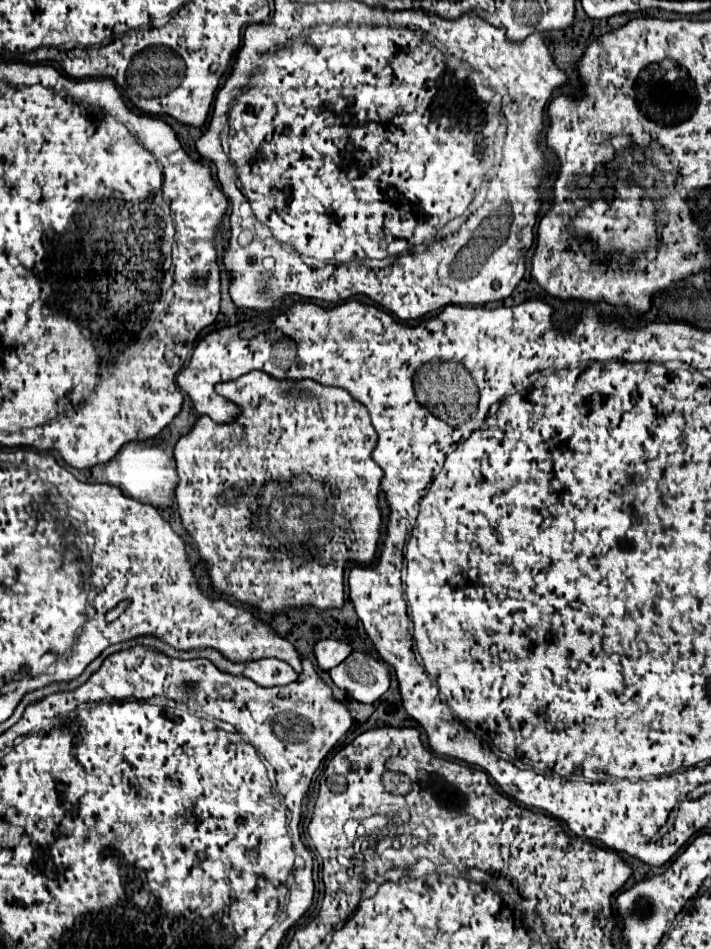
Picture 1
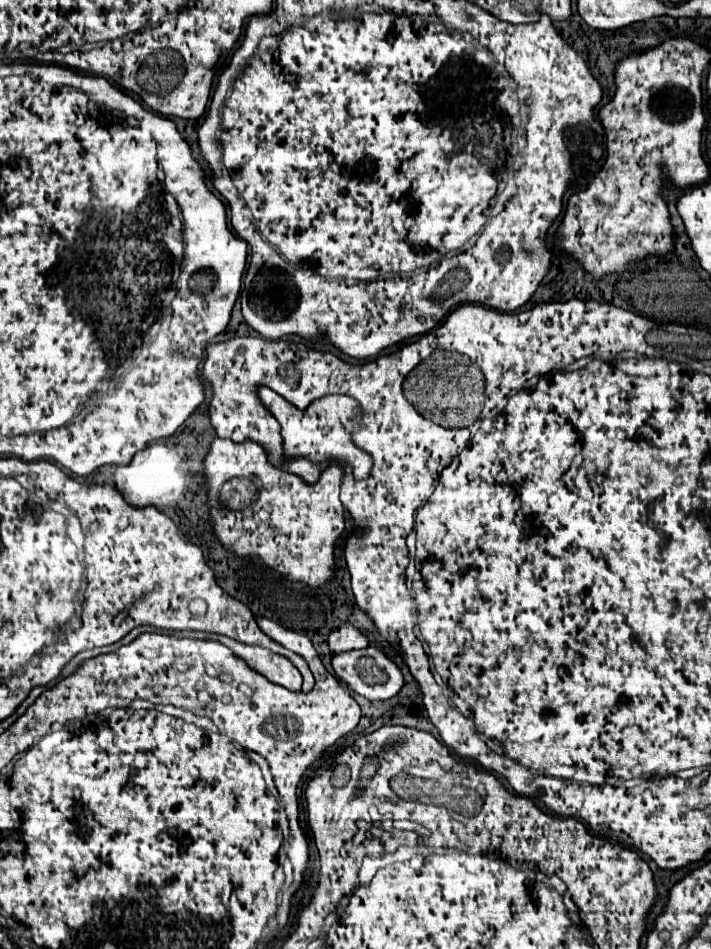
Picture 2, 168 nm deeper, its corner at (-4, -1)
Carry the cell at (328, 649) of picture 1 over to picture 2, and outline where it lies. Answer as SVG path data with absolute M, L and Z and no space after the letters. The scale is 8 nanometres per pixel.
M340 626L336 628L330 638L330 652L332 654L340 654L340 652L350 652L350 650L360 650L368 646L368 640L362 636L362 632L354 626Z

